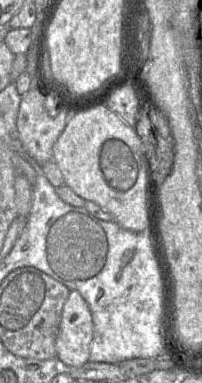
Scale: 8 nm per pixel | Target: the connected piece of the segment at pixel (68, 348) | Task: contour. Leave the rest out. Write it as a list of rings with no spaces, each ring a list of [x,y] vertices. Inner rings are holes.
[[[72,290],[61,313],[56,337],[56,357],[69,367],[79,367],[89,361],[93,340],[93,319],[87,302]]]

